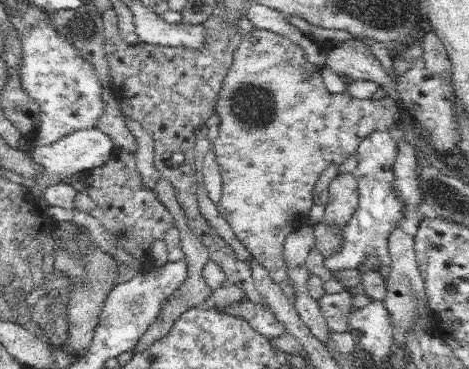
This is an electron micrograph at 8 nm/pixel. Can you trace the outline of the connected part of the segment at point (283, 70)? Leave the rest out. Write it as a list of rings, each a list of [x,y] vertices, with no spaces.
[[[255,27],[253,31],[244,33],[234,51],[215,111],[221,119],[213,149],[222,175],[218,212],[283,294],[289,300],[295,300],[296,290],[288,275],[283,245],[289,233],[308,222],[317,179],[329,165],[340,165],[351,155],[355,156],[359,143],[373,131],[388,131],[395,121],[401,120],[400,106],[387,95],[373,100],[329,92],[319,67],[305,57],[301,47],[282,35]]]

